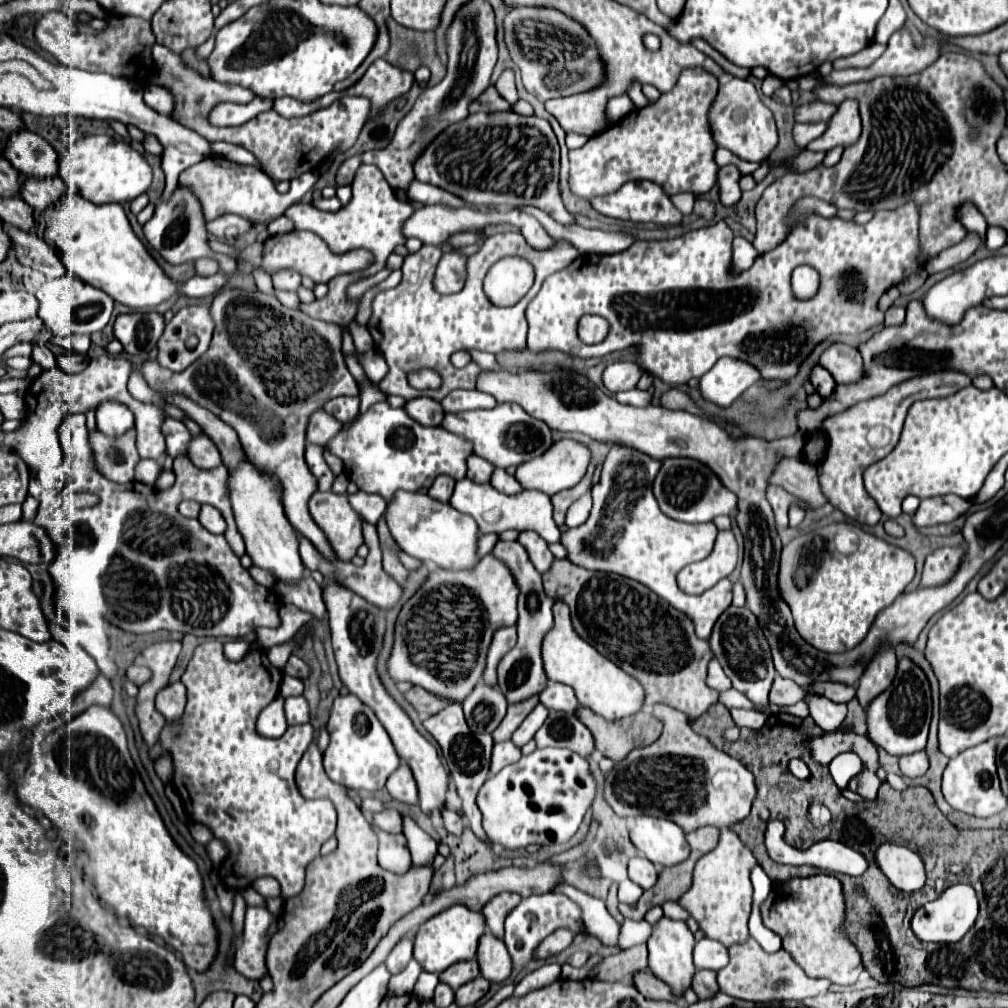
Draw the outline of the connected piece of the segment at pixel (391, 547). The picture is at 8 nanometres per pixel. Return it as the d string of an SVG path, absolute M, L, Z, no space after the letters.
M385 517L379 519L377 523L377 531L379 531L379 541L381 541L381 551L383 551L383 569L403 587L407 577L409 577L409 569L403 567L403 563L399 561L399 545L393 541L389 527L385 523Z

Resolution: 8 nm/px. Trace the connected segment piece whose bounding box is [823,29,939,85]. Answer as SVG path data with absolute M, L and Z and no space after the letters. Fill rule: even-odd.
M899 29L891 35L885 53L871 67L833 71L823 81L833 85L847 85L857 81L871 81L879 75L913 75L925 69L937 57L939 57L939 43L935 39L925 39L925 45L917 49L911 41L911 35L905 29Z

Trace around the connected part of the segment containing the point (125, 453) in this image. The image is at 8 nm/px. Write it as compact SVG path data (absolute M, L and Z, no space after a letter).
M135 429L119 439L109 439L95 431L89 435L89 443L95 453L97 469L115 483L129 483L135 479L135 467L139 463L139 453L135 449Z

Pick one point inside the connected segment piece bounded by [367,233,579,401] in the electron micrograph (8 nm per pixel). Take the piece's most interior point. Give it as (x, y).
(413, 326)

